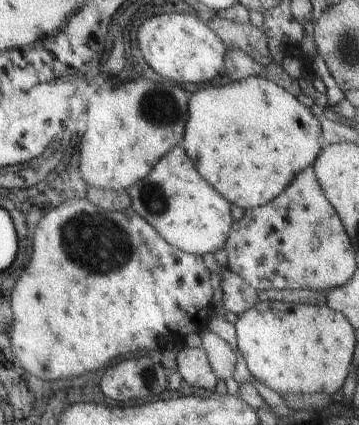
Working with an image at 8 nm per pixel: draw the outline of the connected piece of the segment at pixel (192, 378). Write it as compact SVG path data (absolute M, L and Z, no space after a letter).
M183 346L175 355L175 371L181 379L190 386L200 389L213 390L217 377L211 370L205 351L202 348Z

